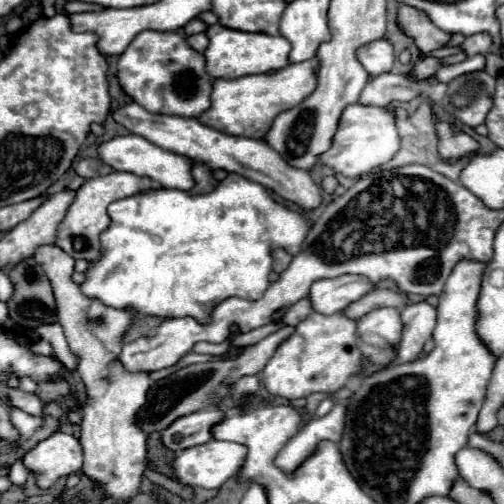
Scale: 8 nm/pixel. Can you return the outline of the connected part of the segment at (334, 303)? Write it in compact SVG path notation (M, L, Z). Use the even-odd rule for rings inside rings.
M341 275L335 279L315 281L309 291L309 299L315 311L331 315L347 309L351 301L365 297L371 289L375 289L375 285L371 285L371 281L363 275Z

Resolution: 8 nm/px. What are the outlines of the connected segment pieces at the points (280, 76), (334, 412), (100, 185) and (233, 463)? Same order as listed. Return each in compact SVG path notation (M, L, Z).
M313 57L309 61L291 63L281 71L265 73L265 75L245 75L239 79L215 79L213 93L211 93L211 109L207 109L199 121L207 127L213 127L227 135L249 137L249 139L263 139L273 123L273 119L299 105L299 101L307 99L317 85L317 71L319 59Z
M335 405L325 417L315 417L307 421L307 425L301 427L299 433L291 437L291 441L287 441L287 445L283 445L283 449L277 453L275 465L287 475L295 473L295 469L299 469L299 465L303 465L303 461L307 461L307 457L315 453L319 441L339 443L343 435L343 425L345 405Z
M113 171L109 175L89 179L85 185L79 187L77 199L73 201L73 205L67 211L67 217L59 225L55 245L59 245L65 253L69 253L75 259L87 259L87 261L99 259L99 253L101 253L99 233L103 233L103 229L107 229L107 225L111 223L111 217L107 217L107 205L123 197L133 197L135 193L147 193L151 189L155 189L155 183L149 177L139 177L139 175L121 173L121 171Z
M209 441L203 445L195 445L185 449L181 455L175 457L173 467L175 475L181 483L191 485L191 487L203 487L203 489L219 489L225 481L235 477L239 469L243 469L243 461L247 459L247 449L243 445L233 443L233 441Z

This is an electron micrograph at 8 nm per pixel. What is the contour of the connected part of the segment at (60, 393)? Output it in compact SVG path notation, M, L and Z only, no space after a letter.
M65 379L49 381L49 383L39 383L35 395L41 399L41 403L49 405L51 401L57 401L61 397L71 397L71 387L69 387L69 383L65 383Z

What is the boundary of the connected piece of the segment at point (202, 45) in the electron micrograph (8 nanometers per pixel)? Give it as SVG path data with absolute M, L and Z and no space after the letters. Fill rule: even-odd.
M199 33L199 35L191 35L191 37L187 37L187 43L189 43L195 51L203 53L203 51L207 49L207 45L209 45L209 39L207 39L205 33Z

